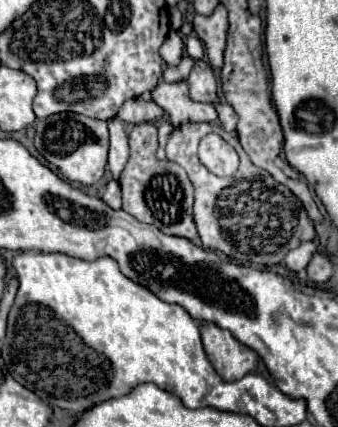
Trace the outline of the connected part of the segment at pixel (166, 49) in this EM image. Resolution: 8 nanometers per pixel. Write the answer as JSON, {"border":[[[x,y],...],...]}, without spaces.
{"border":[[[171,29],[171,31],[169,31],[169,35],[167,35],[167,41],[161,45],[159,53],[161,53],[161,57],[163,57],[163,61],[165,61],[167,65],[177,65],[177,63],[181,61],[183,49],[185,49],[183,39],[179,37],[179,33],[177,33],[177,31],[173,31],[173,29]]]}

